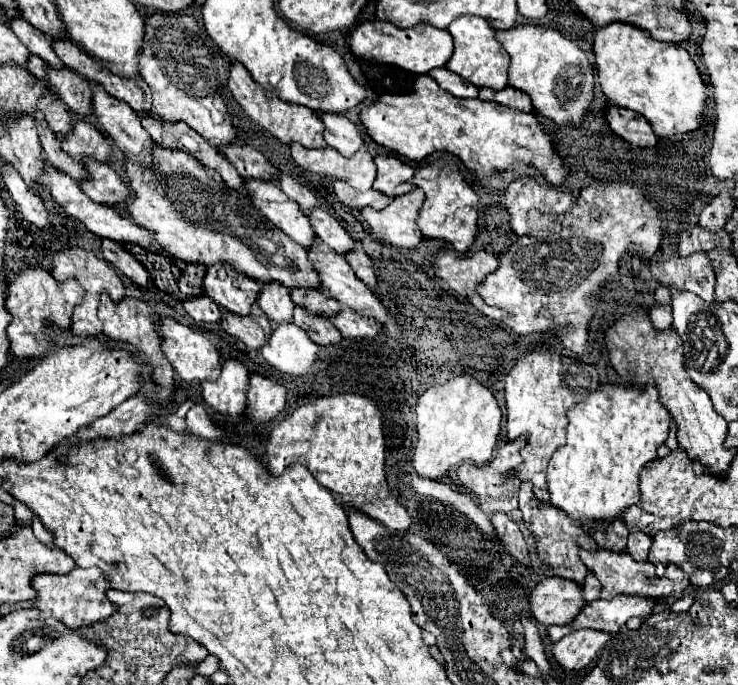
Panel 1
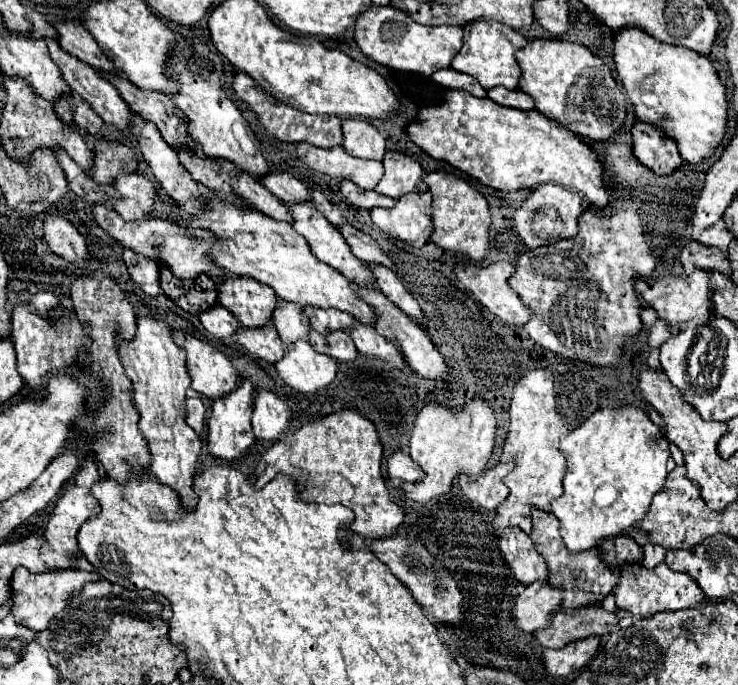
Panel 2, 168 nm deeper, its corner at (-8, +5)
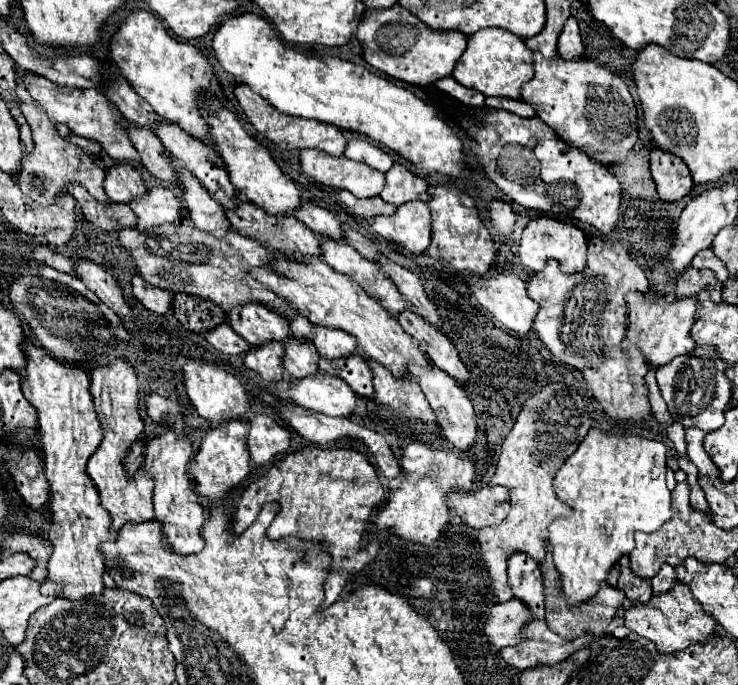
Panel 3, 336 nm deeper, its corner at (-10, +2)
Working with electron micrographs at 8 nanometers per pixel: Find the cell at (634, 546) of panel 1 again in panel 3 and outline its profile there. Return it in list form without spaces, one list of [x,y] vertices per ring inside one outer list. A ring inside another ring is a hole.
[[[663,565],[661,571],[651,579],[651,585],[653,585],[653,593],[665,593],[673,587],[675,583],[675,569],[671,565]]]

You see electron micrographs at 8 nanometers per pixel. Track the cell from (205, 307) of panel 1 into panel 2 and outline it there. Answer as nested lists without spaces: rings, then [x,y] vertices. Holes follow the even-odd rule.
[[[221,304],[213,306],[213,310],[205,310],[205,314],[199,314],[199,320],[203,328],[217,340],[229,338],[239,328],[237,318],[233,318],[233,314],[229,314],[229,310],[225,310]]]

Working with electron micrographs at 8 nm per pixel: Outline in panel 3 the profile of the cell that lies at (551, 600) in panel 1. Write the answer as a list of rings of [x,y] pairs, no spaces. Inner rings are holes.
[[[513,597],[505,603],[497,603],[491,609],[485,623],[485,635],[497,649],[517,645],[519,641],[525,639],[523,627],[529,621],[531,613],[527,613],[527,605],[523,605],[523,601]]]

